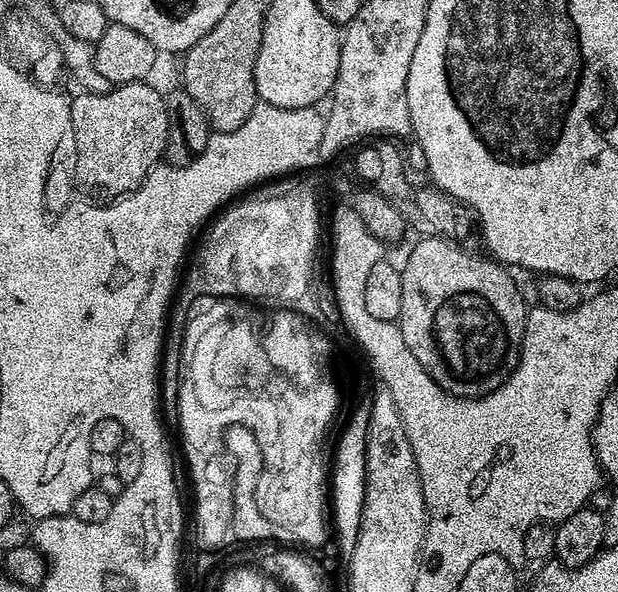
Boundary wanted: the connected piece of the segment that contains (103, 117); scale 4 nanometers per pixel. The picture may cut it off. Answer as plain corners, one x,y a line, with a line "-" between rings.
146,80
115,84
98,97
79,98
71,109
73,128
79,137
78,168
86,182
100,182
114,189
127,189
138,183
141,175
150,172
163,158
167,143
168,103
164,95
157,93

